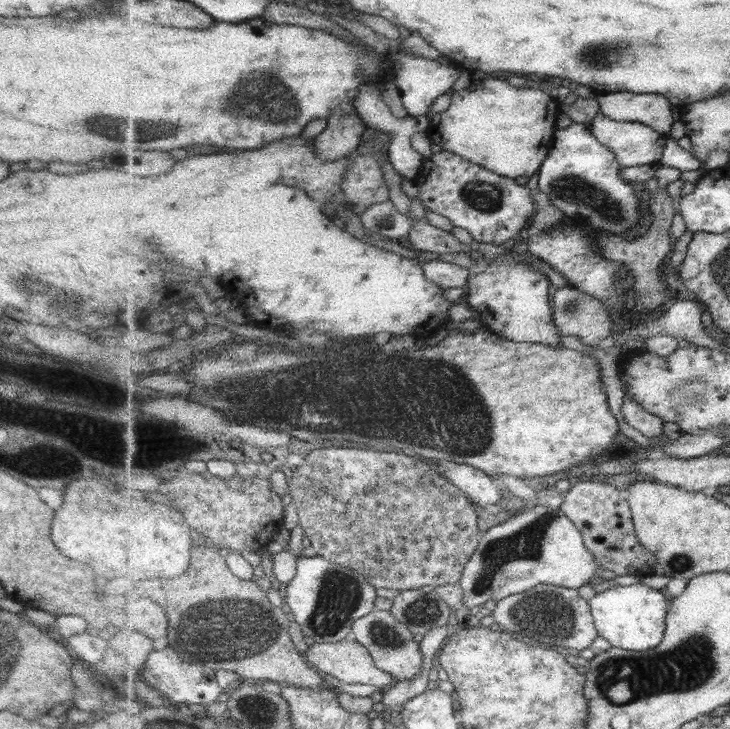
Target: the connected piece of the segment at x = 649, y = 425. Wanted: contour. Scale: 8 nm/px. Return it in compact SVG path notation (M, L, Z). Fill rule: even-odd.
M624 387L624 404L622 406L622 414L624 421L631 427L637 429L649 440L653 440L655 436L663 434L663 420L643 409L639 403L631 399L631 395L627 393L627 387Z

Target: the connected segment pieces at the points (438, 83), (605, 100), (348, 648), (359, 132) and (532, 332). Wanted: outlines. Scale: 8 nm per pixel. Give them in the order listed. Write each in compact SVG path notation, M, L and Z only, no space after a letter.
M394 48L390 53L390 60L396 85L402 92L403 104L411 116L431 116L433 102L439 98L440 94L441 96L446 94L461 76L460 68L449 57L431 60Z
M614 92L597 94L600 112L616 121L642 122L669 136L673 120L671 102L662 94Z
M352 637L335 643L313 644L305 652L306 658L311 665L323 675L335 677L349 684L371 684L380 690L385 690L395 684L394 676L381 670L372 657L372 654L360 642Z
M354 101L341 103L328 116L328 127L313 141L316 153L326 161L356 154L367 126Z
M507 249L492 259L473 256L466 287L468 304L483 324L507 340L557 348L561 345L561 334L554 321L554 307L551 307L551 282L541 269L534 266L530 251L521 255L522 258L515 257L514 252Z

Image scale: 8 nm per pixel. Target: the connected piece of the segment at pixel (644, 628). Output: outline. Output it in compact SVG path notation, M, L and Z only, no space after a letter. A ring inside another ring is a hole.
M641 582L610 589L590 597L590 605L598 633L613 647L623 650L649 650L659 646L668 625L669 604L667 598L651 586Z

